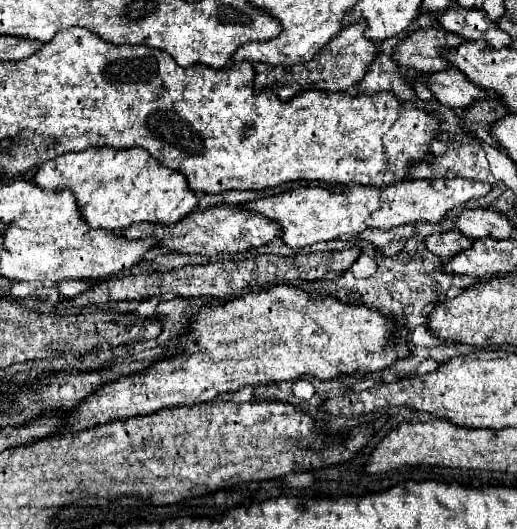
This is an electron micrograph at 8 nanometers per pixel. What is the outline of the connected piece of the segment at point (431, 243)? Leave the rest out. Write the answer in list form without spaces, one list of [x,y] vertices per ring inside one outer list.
[[[450,230],[450,232],[442,232],[442,234],[432,234],[424,240],[426,248],[436,254],[438,258],[452,258],[454,254],[458,254],[464,248],[472,246],[472,240],[466,238],[464,234],[460,234],[458,230]]]

